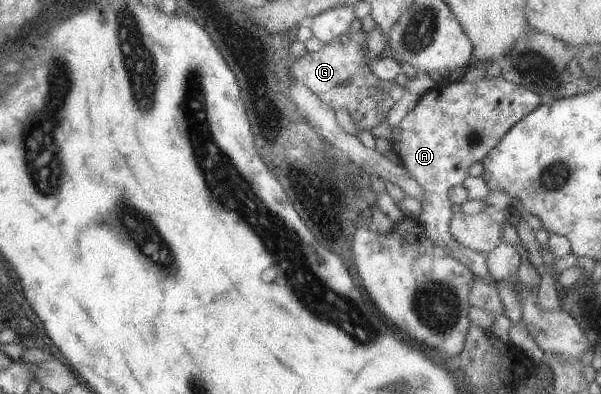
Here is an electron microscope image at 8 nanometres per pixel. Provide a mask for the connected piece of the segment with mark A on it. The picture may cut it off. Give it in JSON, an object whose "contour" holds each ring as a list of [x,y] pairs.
{"contour":[[[501,75],[497,77],[483,77],[475,83],[466,83],[463,80],[437,83],[428,89],[417,101],[411,111],[392,129],[390,136],[391,151],[398,157],[404,171],[424,192],[424,201],[418,219],[424,226],[424,233],[428,239],[445,249],[445,252],[457,262],[463,263],[469,272],[483,282],[493,281],[486,267],[486,255],[470,248],[461,246],[448,233],[448,224],[452,217],[451,204],[447,193],[451,187],[461,184],[468,177],[468,168],[481,162],[489,151],[506,135],[506,132],[519,121],[535,110],[543,102],[541,95],[528,88],[506,81]]]}

